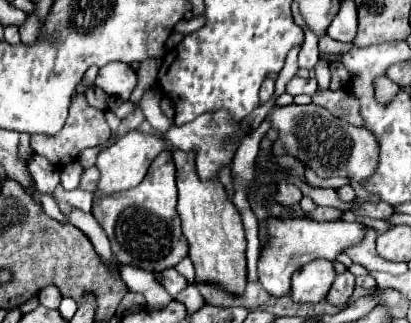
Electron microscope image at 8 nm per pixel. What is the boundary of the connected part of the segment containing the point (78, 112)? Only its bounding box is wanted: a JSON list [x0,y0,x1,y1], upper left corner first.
[31,95,111,167]

